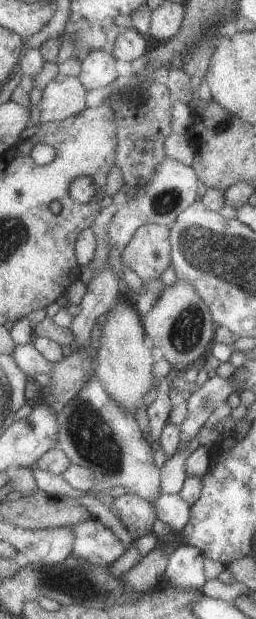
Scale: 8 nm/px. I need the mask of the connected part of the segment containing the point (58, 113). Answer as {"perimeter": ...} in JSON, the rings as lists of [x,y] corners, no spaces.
{"perimeter":[[[58,74],[42,90],[40,122],[57,122],[85,109],[87,90],[77,76]]]}

